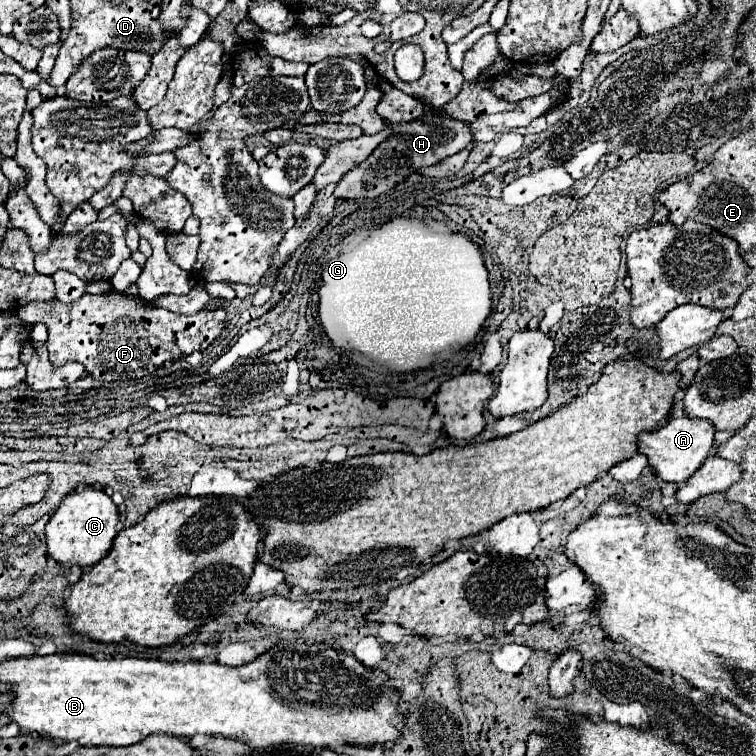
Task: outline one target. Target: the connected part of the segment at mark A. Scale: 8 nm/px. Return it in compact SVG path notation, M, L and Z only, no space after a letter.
M677 417L669 419L663 427L637 435L637 451L649 459L649 467L663 479L673 483L687 481L707 459L713 445L715 427L705 419Z

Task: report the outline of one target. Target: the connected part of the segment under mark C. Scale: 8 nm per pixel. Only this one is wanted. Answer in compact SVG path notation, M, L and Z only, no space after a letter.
M85 487L79 493L71 493L61 501L59 509L51 515L45 527L47 557L55 559L65 569L71 569L73 565L83 569L93 567L111 551L113 539L117 535L117 523L119 523L117 507L105 491Z

